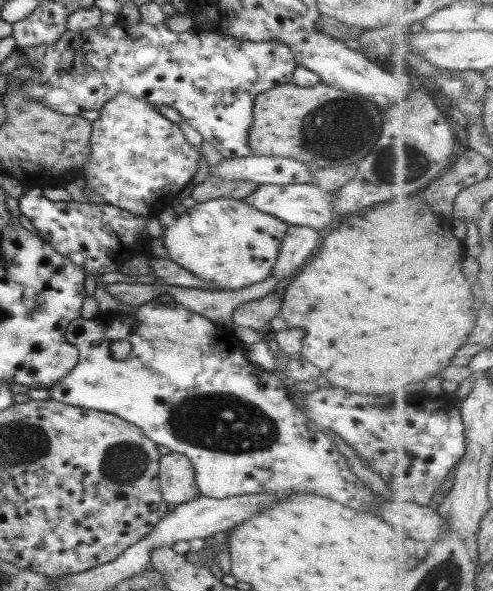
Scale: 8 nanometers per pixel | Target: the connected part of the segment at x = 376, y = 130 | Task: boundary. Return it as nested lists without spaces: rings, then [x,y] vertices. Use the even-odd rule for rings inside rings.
[[[320,82],[311,88],[282,84],[260,92],[254,98],[251,123],[247,128],[247,147],[255,156],[278,156],[304,164],[314,162],[314,166],[358,164],[369,156],[381,135],[382,112],[374,108],[372,124],[370,106],[373,105],[368,101],[358,102],[356,114],[354,94],[330,88]]]

